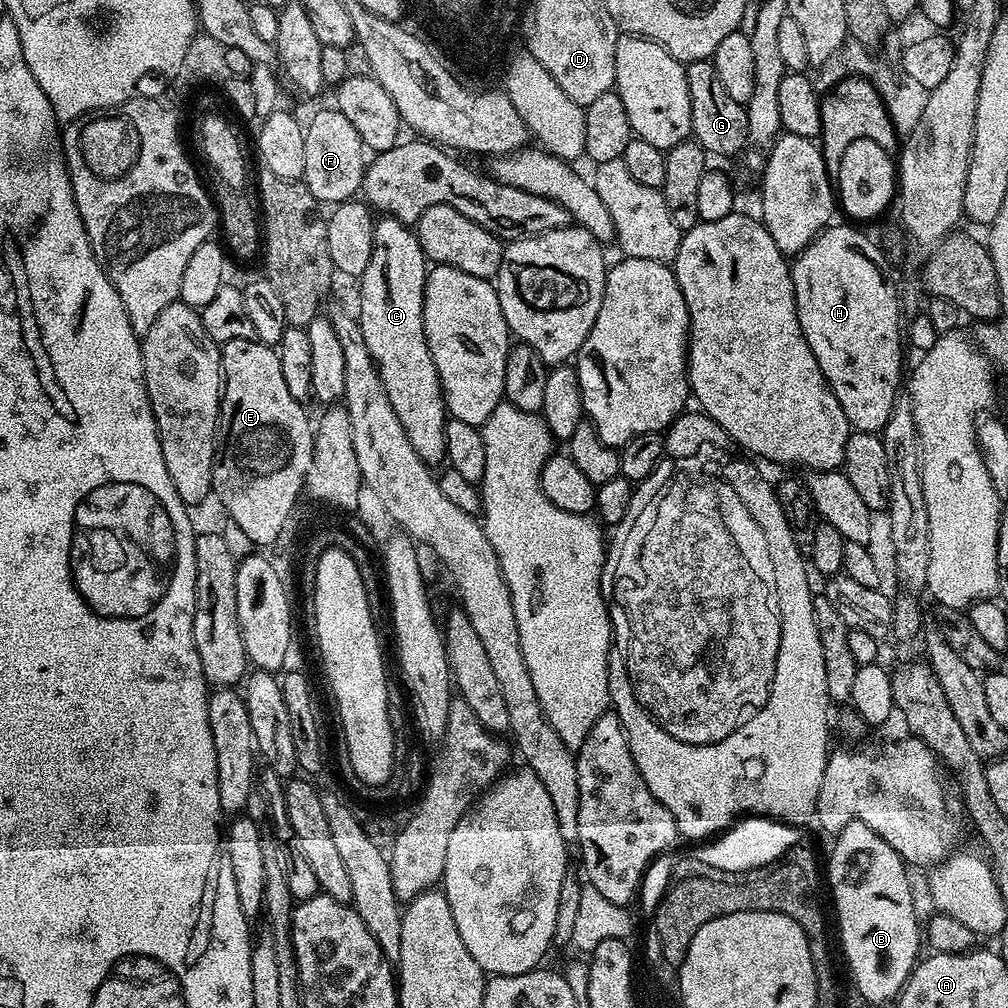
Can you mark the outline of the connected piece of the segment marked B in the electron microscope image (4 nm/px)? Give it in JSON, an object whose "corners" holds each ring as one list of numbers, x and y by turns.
{"corners":[[861,820,850,822,843,830,835,833,833,840,836,841,832,844,832,857,828,860,828,868,826,864,826,884,827,887,828,884,832,887,832,900,836,903,836,914,840,918,840,940,844,943,844,954,848,958,848,968,852,971,852,980,856,983,856,988,860,991,860,996,866,1003,891,1005,896,997,900,995,904,984,910,978,912,969,916,967,922,956,922,951,920,952,922,924,921,921,916,921,916,904,912,901,912,884,908,881,909,869,906,867,904,859,881,836,874,834,874,830,870,830,870,826,866,826]]}

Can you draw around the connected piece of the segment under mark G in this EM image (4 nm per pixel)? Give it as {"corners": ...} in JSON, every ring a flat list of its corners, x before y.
{"corners":[[711,59,694,60,685,67,686,86,690,90,690,118,692,119,692,136,696,143,704,147,705,152,716,156,732,156,735,152,743,153,748,143,748,131,746,130,746,107,734,102,730,93,722,87,718,78,718,70,714,70]]}

